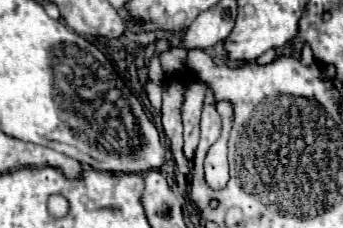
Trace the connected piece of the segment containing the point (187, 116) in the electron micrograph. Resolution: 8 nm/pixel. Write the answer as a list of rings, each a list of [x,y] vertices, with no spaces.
[[[188,79],[188,91],[186,101],[182,105],[182,121],[184,121],[184,155],[188,159],[194,157],[196,145],[198,145],[198,123],[200,123],[200,111],[204,105],[204,95],[208,87],[196,79]]]

